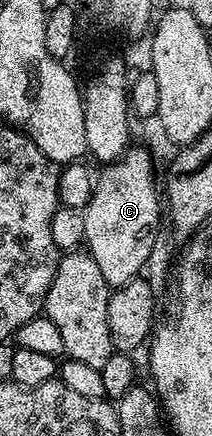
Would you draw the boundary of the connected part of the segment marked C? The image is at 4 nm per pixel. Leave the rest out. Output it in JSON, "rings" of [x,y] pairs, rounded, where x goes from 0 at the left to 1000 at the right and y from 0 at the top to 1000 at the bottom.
{"rings":[[[618,337],[575,362],[509,376],[491,397],[458,406],[429,459],[387,482],[392,544],[410,550],[406,578],[453,599],[505,651],[557,658],[660,633],[731,571],[731,541],[750,534],[750,489],[759,498],[759,433],[731,427],[731,378],[693,342]]]}

